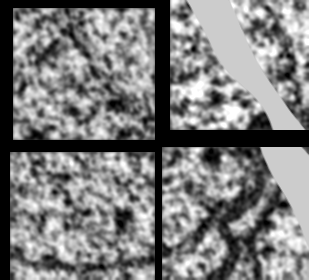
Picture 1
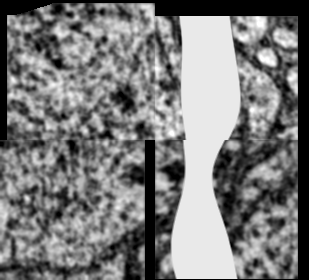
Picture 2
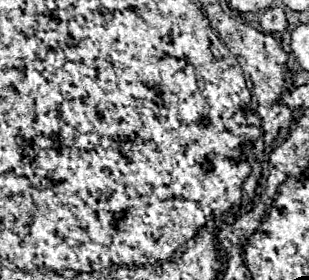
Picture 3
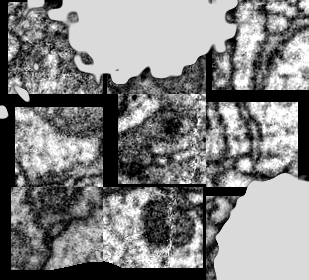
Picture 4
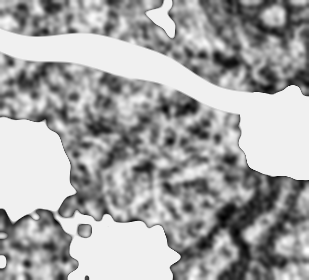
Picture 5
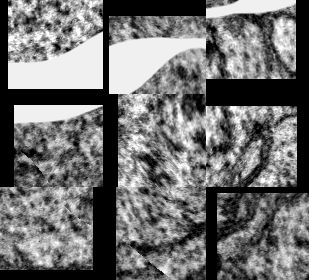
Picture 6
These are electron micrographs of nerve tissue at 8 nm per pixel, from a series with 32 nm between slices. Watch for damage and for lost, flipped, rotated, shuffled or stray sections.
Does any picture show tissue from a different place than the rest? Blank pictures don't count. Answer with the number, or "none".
4

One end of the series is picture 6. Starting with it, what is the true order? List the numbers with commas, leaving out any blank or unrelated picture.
6, 5, 1, 3, 2

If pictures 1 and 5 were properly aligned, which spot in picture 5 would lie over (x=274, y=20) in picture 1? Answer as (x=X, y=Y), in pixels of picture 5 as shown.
(x=234, y=52)

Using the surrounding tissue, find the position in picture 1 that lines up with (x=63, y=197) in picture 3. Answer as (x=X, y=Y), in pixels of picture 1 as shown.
(x=70, y=194)

